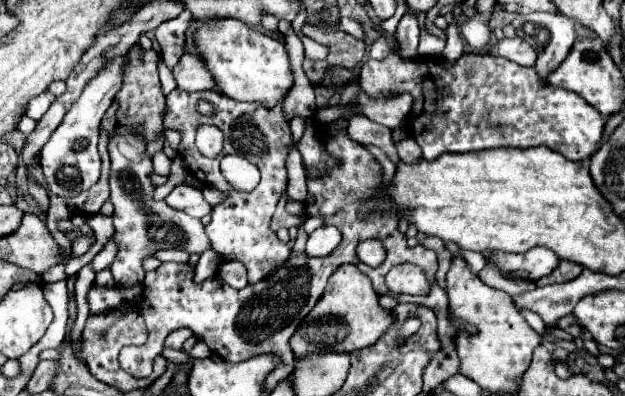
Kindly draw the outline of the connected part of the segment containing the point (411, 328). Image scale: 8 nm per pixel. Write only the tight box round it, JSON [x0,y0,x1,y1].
[399,317,421,343]

